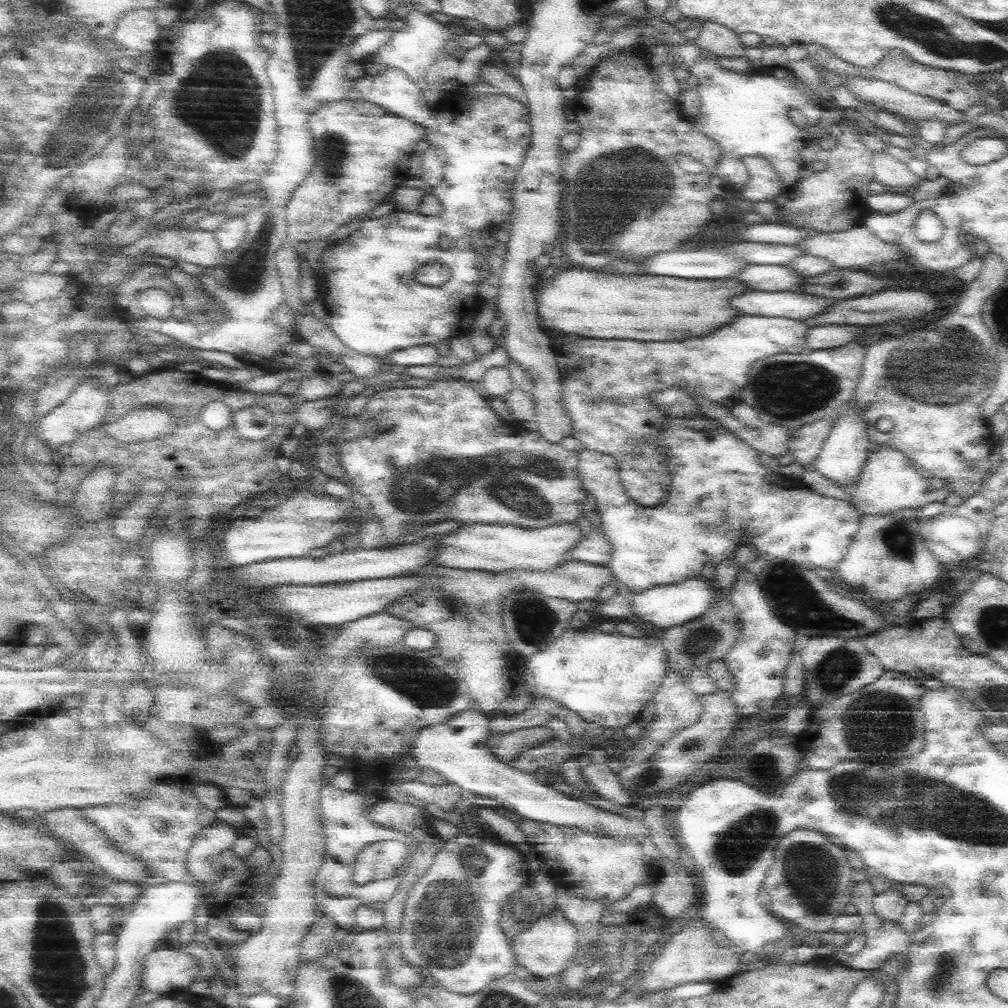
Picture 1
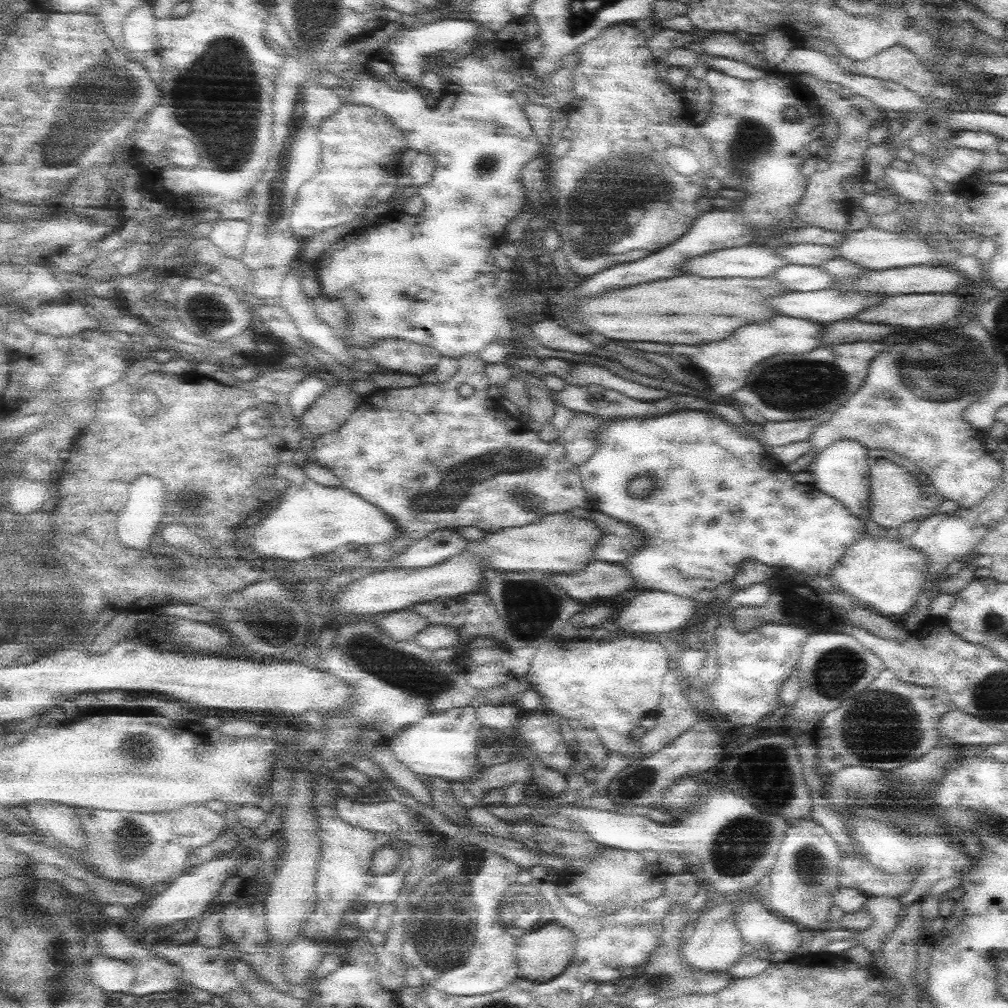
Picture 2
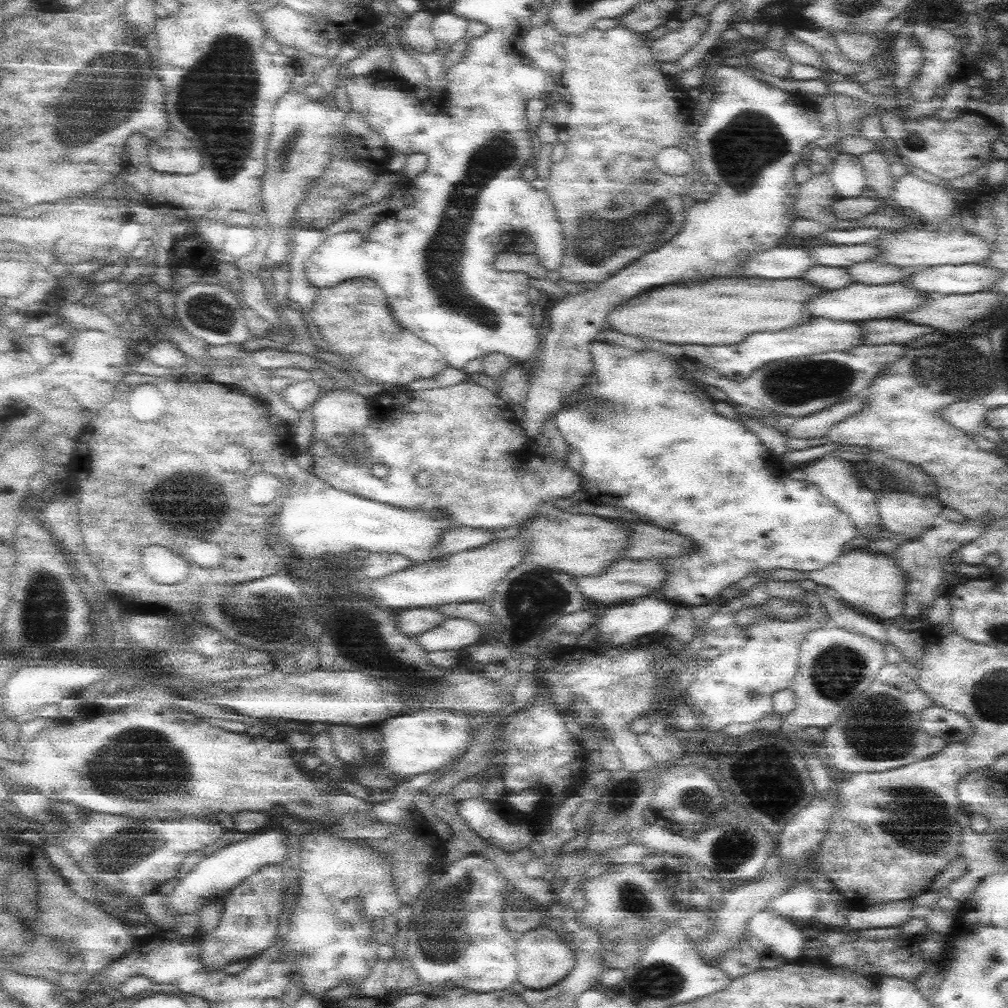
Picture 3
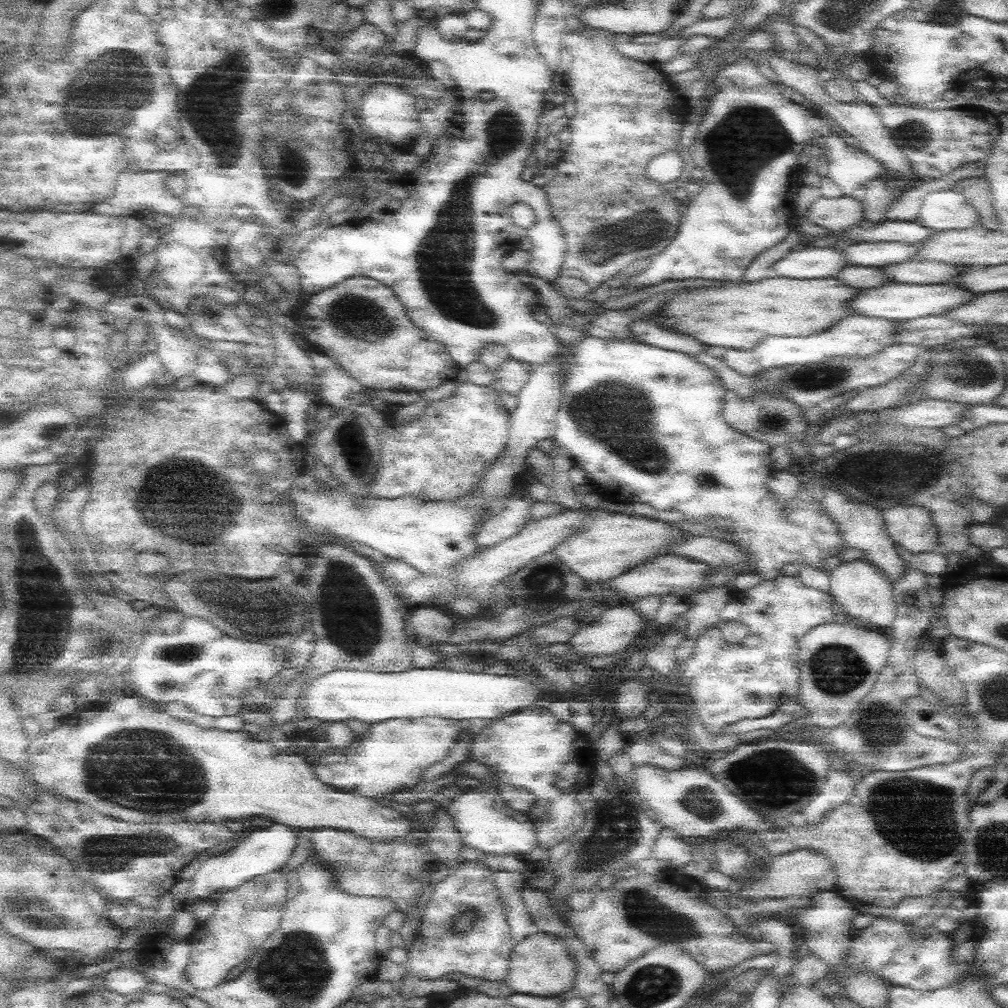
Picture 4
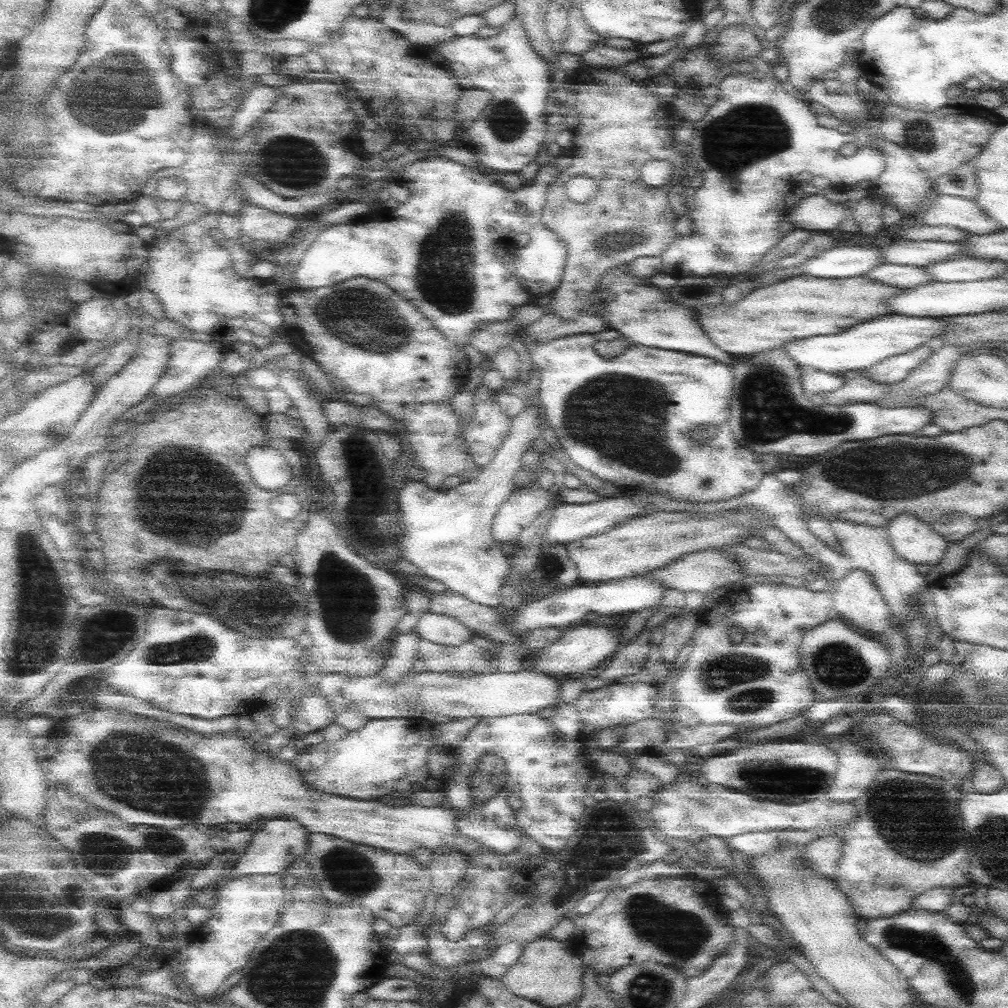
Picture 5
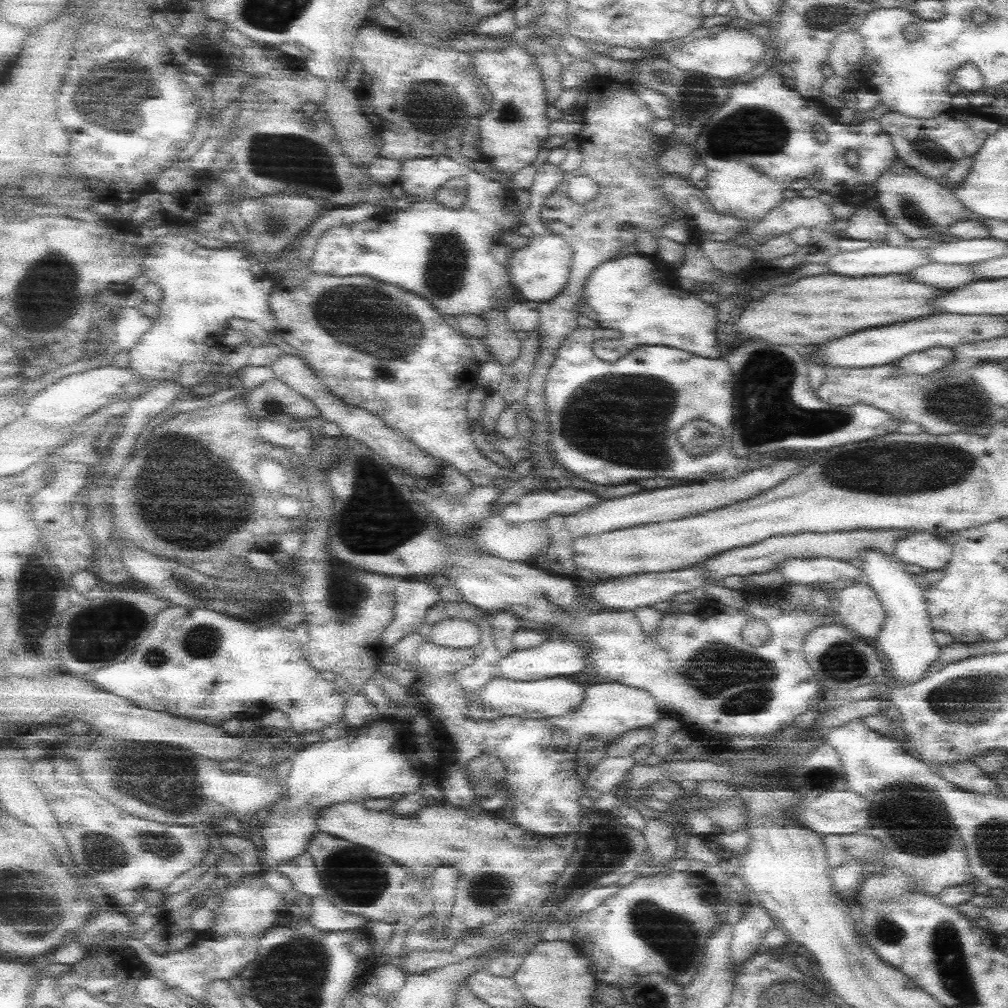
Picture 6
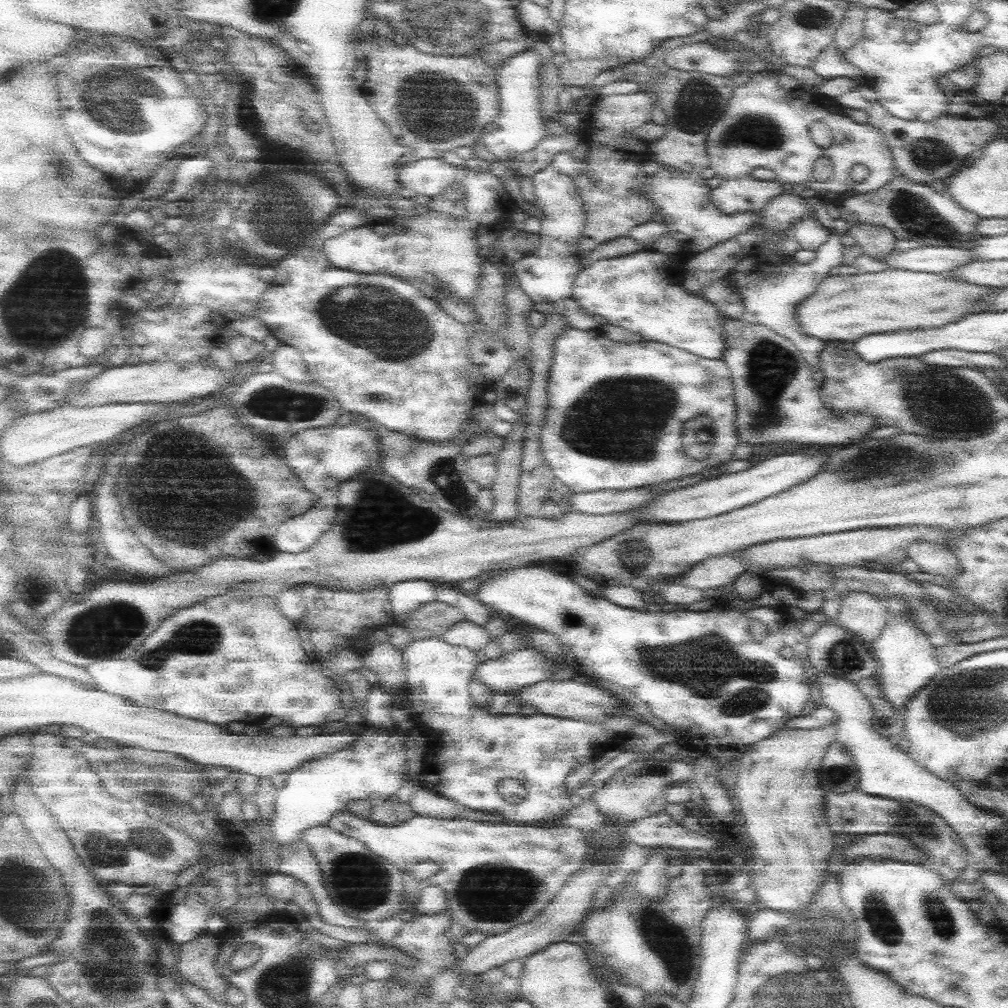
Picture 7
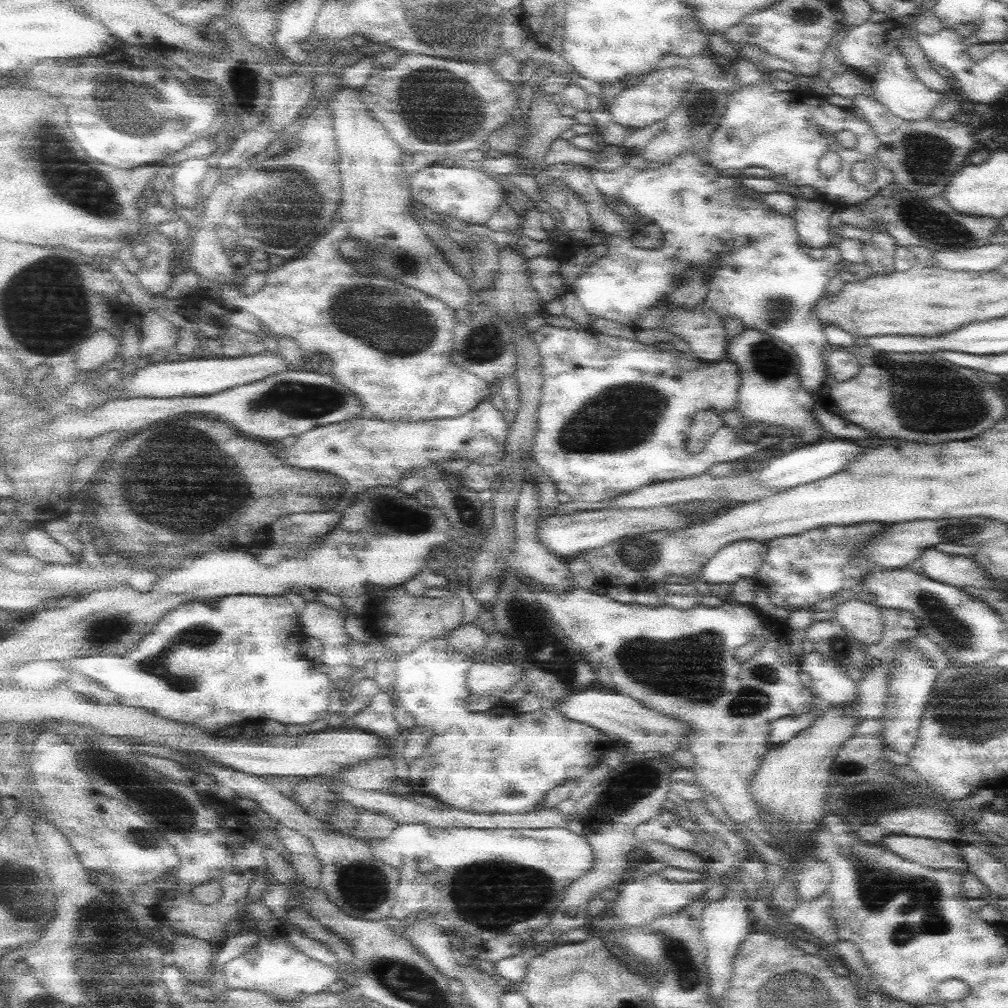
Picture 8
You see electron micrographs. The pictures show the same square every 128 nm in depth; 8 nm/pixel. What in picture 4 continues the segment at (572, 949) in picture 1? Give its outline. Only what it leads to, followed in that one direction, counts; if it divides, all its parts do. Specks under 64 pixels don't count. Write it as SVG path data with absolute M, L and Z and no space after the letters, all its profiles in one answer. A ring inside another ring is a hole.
M539 930L513 948L510 974L505 982L512 993L547 998L567 997L573 994L576 974L577 967L566 942Z

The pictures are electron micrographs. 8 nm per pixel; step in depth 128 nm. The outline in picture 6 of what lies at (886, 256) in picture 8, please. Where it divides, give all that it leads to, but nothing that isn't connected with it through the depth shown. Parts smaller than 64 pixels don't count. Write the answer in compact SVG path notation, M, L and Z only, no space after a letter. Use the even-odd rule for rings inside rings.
M858 206L848 219L849 227L842 234L854 240L868 240L872 245L882 245L887 241L886 233L890 228L885 216L871 206Z

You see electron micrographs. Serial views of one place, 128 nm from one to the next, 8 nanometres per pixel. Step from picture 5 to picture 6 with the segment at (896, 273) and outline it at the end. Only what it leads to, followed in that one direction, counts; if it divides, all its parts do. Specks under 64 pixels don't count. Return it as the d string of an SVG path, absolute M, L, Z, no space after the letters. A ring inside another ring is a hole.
M934 262L934 264L924 265L905 273L915 281L937 286L947 291L966 286L971 282L981 281L970 265L938 264L938 262Z

